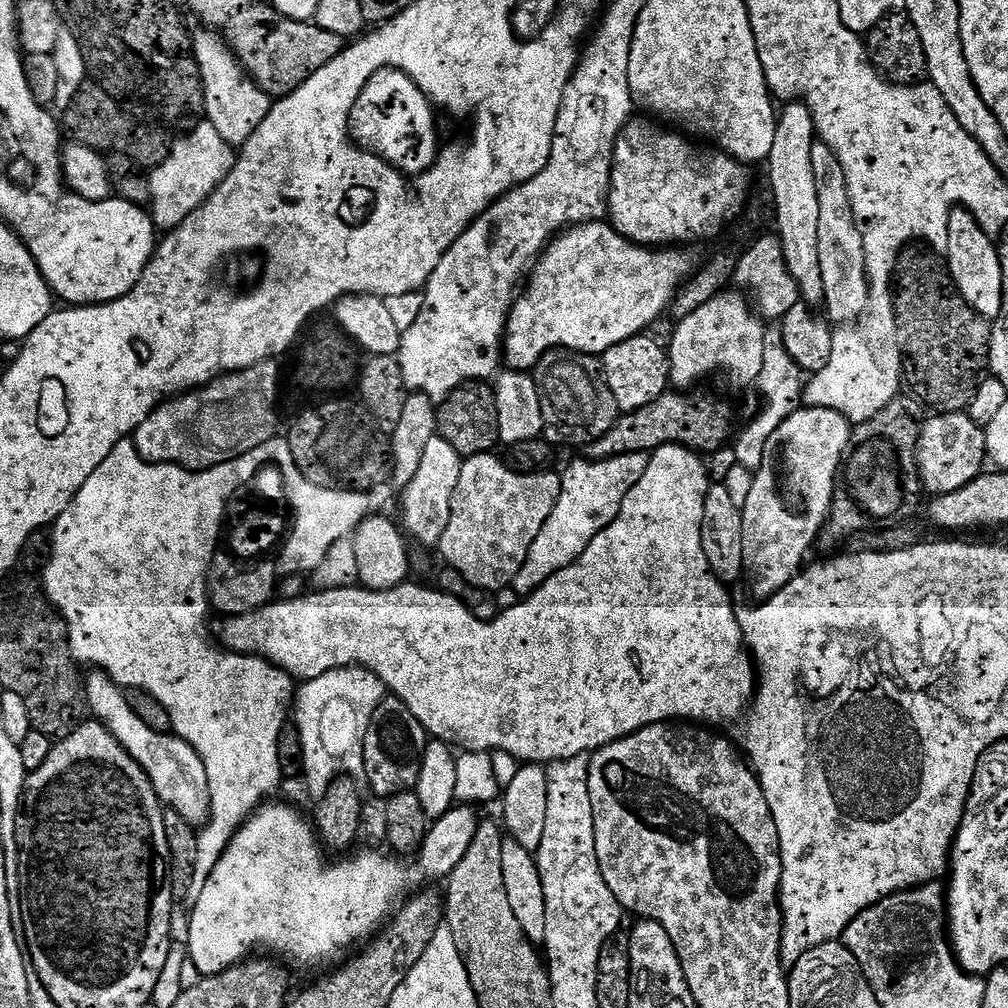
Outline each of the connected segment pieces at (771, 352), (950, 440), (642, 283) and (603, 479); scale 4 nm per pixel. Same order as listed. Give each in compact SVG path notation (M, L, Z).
M774 322L767 325L764 338L762 374L759 375L756 383L757 389L760 388L764 398L763 408L747 428L741 432L736 442L737 450L742 452L745 450L747 443L753 444L755 457L761 459L764 456L766 444L774 431L790 414L796 412L802 406L803 385L804 372L791 358L786 346L784 346L784 336L780 323Z
M967 411L941 412L932 414L920 425L920 437L916 443L916 471L923 491L929 497L938 497L960 490L970 482L974 482L985 471L984 462L989 459L985 429L973 422Z
M608 222L569 227L541 252L527 277L528 289L517 295L504 328L503 363L517 372L528 372L549 355L551 348L569 348L572 354L603 354L623 340L639 337L647 324L669 311L681 285L688 283L693 275L692 256L688 252L691 251L680 246L634 244L625 236L619 236Z
M634 452L604 459L581 458L572 461L561 473L558 502L542 526L513 587L520 596L538 589L558 570L577 560L586 546L617 517L630 490L638 484L649 466L650 454Z

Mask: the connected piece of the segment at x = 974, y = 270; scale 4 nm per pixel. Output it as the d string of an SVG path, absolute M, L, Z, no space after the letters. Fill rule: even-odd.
M966 207L954 208L949 216L948 224L948 267L953 273L962 268L962 258L968 262L964 264L964 272L960 274L978 274L978 276L958 276L964 294L976 308L984 310L989 320L994 320L1001 312L1002 298L1002 266L999 249L995 241L982 230L979 221ZM972 260L972 264L970 264Z

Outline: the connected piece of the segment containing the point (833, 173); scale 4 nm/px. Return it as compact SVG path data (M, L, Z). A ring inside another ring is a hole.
M831 154L811 155L812 169L816 181L816 189L819 205L819 225L818 225L818 259L820 259L820 270L822 272L822 283L824 283L824 310L827 310L827 319L835 325L847 325L855 323L869 306L868 280L866 279L865 268L865 248L863 247L863 237L861 236L855 219L853 217L852 201L848 196L844 171L838 158Z

